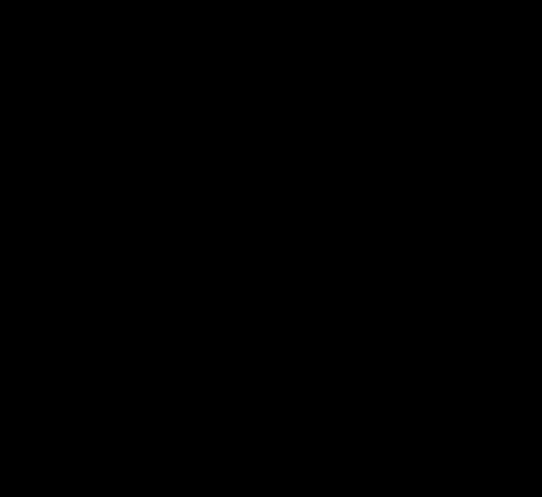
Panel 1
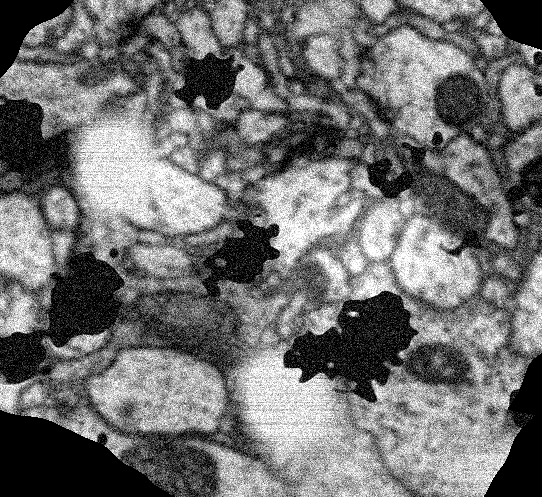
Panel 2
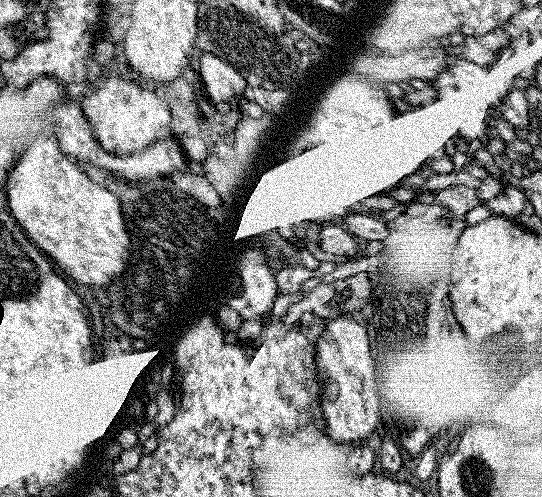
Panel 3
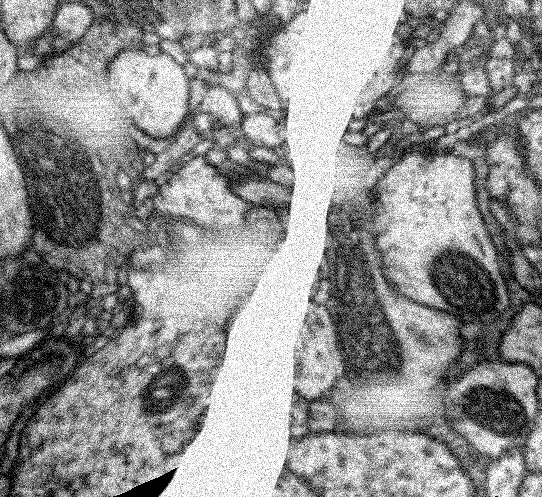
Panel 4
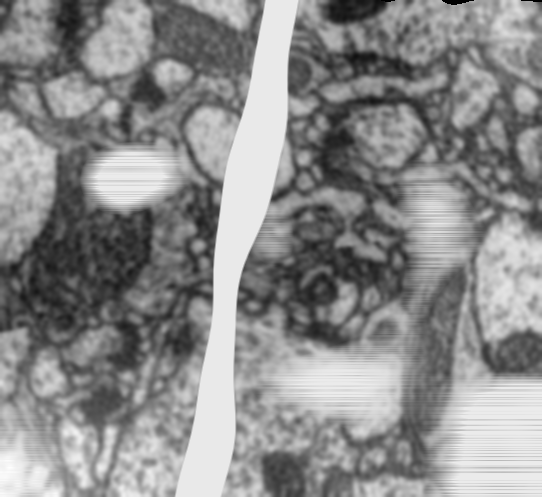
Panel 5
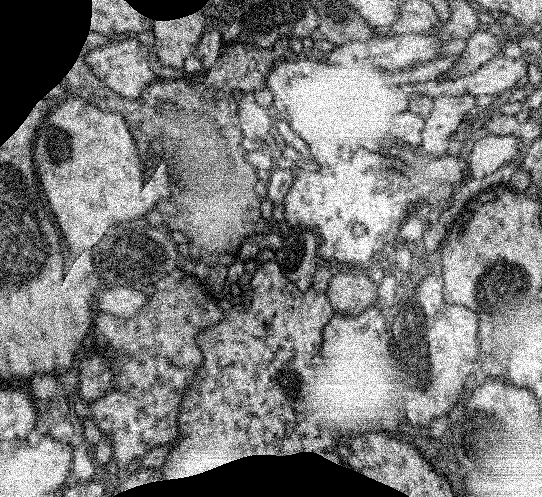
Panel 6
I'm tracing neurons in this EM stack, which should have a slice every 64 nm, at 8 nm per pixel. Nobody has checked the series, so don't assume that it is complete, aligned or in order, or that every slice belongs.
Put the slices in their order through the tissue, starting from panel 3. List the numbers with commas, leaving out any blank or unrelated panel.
3, 5, 4, 2, 6

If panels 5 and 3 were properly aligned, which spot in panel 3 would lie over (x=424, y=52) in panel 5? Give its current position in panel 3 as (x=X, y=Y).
(x=397, y=39)

